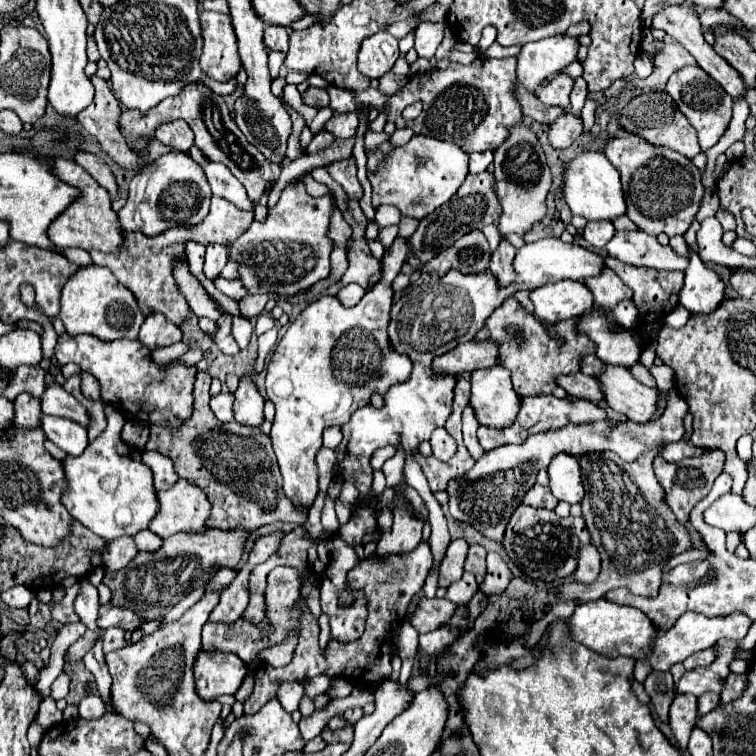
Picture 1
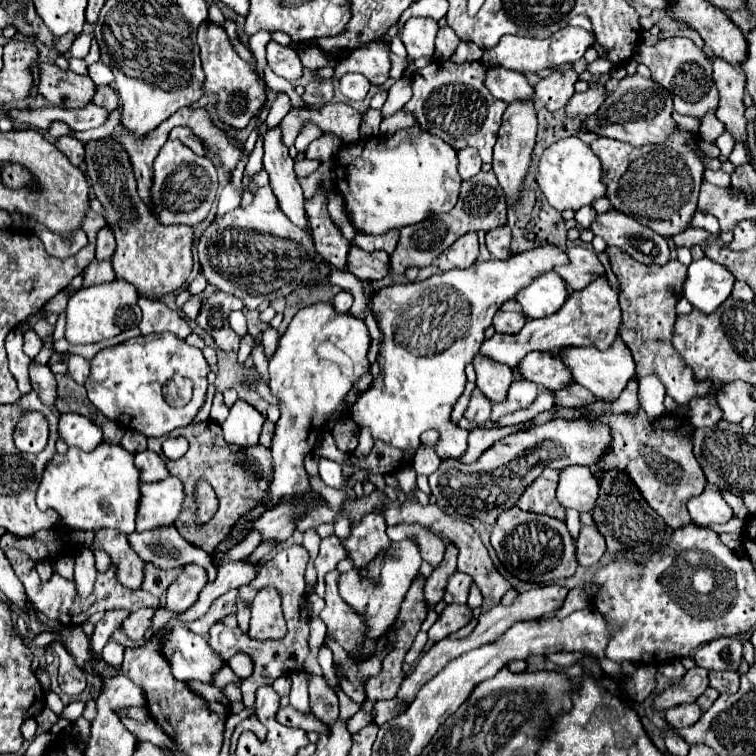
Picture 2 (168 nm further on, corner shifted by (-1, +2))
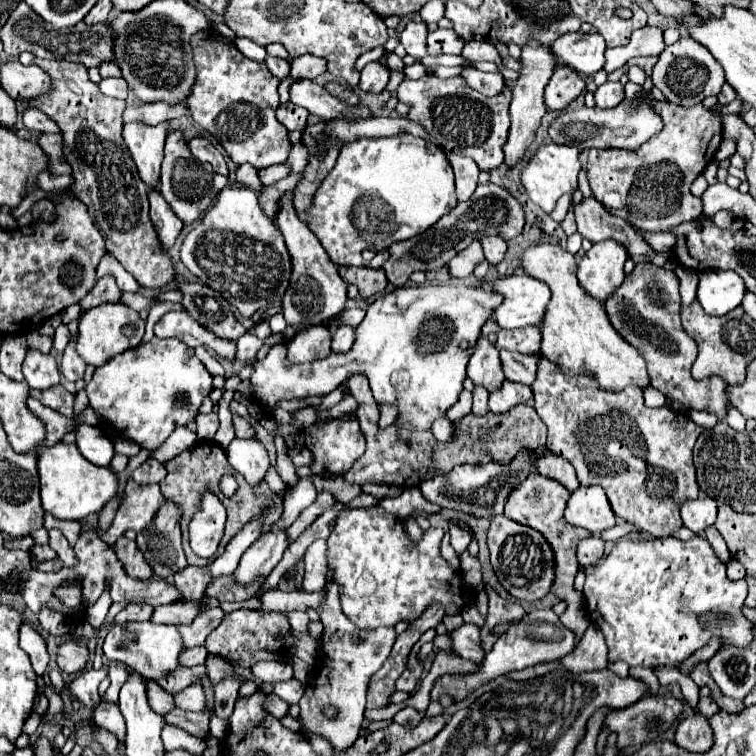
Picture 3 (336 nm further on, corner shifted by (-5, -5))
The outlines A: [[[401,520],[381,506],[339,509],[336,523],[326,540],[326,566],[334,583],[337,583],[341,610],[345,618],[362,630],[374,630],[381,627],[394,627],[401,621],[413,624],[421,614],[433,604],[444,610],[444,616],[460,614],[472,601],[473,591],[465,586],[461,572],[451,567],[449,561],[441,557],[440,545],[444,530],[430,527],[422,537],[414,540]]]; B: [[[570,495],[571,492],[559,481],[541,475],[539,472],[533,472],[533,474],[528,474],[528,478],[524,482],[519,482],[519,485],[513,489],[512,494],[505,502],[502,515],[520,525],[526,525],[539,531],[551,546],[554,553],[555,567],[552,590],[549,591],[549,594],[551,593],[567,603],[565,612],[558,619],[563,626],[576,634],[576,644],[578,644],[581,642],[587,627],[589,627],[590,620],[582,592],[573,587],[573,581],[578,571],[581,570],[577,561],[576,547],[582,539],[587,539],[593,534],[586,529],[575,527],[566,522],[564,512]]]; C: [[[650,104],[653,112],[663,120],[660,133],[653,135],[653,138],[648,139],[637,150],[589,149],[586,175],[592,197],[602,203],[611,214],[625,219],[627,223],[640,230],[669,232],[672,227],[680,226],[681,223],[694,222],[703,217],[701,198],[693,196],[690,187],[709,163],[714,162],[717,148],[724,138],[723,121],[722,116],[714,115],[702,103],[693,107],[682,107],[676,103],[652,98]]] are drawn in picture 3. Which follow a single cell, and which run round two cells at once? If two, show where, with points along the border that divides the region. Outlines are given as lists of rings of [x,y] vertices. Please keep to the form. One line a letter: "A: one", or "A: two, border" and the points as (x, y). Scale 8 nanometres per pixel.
A: one
B: one
C: one

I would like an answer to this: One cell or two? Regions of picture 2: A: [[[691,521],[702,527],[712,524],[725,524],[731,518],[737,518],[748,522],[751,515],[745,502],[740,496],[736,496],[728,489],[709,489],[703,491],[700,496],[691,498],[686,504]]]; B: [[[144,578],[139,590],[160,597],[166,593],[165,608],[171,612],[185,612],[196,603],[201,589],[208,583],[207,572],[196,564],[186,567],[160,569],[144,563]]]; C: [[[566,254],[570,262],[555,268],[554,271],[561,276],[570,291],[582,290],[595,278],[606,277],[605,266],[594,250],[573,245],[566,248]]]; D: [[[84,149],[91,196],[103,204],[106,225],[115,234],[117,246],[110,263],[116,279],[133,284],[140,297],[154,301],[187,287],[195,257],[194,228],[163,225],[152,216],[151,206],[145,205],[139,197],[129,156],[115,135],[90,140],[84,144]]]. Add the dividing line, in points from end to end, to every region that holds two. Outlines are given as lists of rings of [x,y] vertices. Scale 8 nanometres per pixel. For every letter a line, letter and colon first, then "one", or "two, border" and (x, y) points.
A: two, border (720, 489), (720, 495), (732, 509), (735, 516)
B: two, border (185, 567), (168, 586), (166, 593)
C: one
D: one

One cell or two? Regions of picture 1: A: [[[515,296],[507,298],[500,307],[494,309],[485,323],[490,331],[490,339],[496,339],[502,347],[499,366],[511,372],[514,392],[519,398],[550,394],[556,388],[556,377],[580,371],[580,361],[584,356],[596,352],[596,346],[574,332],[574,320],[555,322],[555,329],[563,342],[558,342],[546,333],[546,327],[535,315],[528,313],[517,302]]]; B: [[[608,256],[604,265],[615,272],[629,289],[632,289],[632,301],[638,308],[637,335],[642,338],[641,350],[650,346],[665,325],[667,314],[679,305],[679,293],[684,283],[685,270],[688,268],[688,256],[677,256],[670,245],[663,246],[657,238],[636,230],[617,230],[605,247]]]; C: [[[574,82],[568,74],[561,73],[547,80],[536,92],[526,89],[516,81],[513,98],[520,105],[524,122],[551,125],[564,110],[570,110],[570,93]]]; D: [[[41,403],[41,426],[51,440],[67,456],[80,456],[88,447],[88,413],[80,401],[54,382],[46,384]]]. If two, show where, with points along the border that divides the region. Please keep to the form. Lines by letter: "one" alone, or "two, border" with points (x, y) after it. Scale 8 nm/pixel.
A: one
B: two, border (608, 255), (635, 265), (684, 271)
C: two, border (536, 92), (537, 97), (546, 106), (556, 106), (563, 110)
D: two, border (42, 415), (49, 414), (68, 417), (86, 427)

